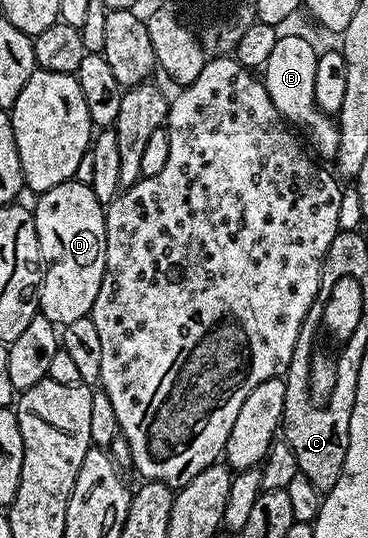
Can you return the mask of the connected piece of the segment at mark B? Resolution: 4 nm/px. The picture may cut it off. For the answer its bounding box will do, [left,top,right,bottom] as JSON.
[262,34,338,161]

